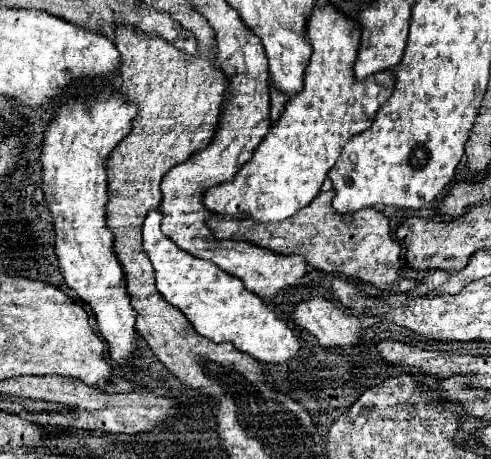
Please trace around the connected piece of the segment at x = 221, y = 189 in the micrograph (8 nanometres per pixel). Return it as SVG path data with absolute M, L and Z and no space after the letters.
M330 6L314 8L306 34L312 44L312 58L306 68L304 76L304 90L298 96L292 96L280 116L280 120L268 130L260 146L256 148L254 156L240 168L240 172L234 176L232 182L224 182L220 186L212 186L204 192L204 206L222 216L244 216L244 218L254 218L260 222L280 222L308 206L314 196L320 192L322 182L326 180L328 170L334 166L334 162L340 156L340 150L344 144L364 132L368 126L372 126L376 112L380 106L390 98L394 92L394 74L392 70L378 72L362 82L354 80L354 58L358 52L360 44L360 26L346 18L344 14L336 12Z

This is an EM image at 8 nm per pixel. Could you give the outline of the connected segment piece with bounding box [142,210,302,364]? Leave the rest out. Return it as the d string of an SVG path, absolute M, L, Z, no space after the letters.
M152 210L146 220L144 220L144 226L142 226L142 236L144 236L144 250L154 266L154 272L156 272L156 288L158 292L172 304L176 306L178 310L182 310L182 314L190 320L190 324L194 326L194 330L212 340L212 342L232 342L236 346L236 350L240 352L246 352L250 356L254 356L256 360L260 362L266 362L266 364L286 364L290 362L302 348L302 338L290 328L290 324L286 320L280 320L272 310L268 310L268 306L252 292L248 292L242 284L240 278L232 276L232 274L226 274L224 270L220 270L216 264L212 262L206 262L206 260L200 260L200 258L194 258L190 256L188 252L180 250L176 244L172 244L172 240L168 240L162 230L160 230L160 212L158 210Z

